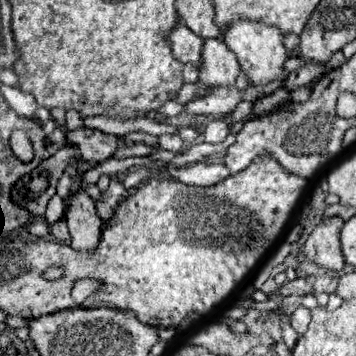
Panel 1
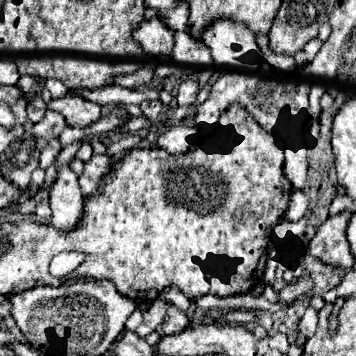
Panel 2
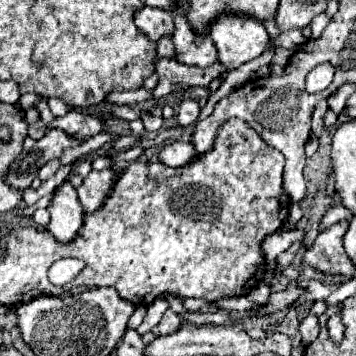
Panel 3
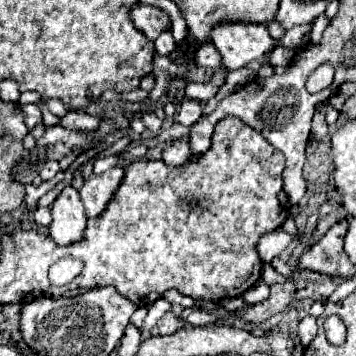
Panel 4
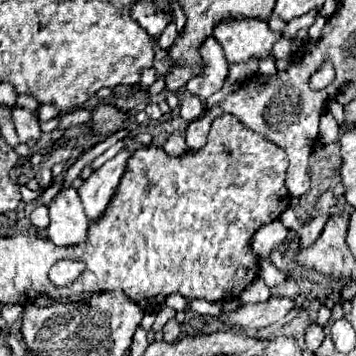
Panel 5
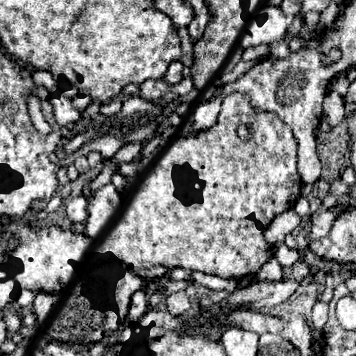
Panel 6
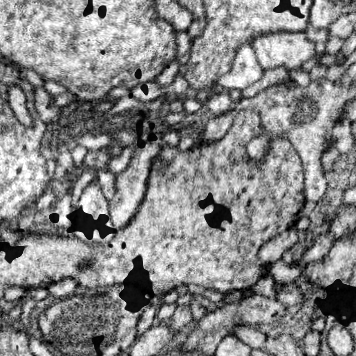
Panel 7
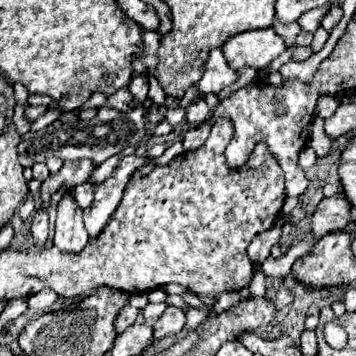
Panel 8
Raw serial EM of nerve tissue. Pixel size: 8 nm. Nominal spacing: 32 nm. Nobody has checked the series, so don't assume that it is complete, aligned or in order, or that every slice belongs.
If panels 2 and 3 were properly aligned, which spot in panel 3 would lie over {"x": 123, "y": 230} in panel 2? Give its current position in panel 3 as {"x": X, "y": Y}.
{"x": 120, "y": 240}

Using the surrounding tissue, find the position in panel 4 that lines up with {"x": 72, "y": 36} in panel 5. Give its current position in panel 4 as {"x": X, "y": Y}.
{"x": 70, "y": 39}

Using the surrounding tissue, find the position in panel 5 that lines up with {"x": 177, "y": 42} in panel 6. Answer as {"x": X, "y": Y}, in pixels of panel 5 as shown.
{"x": 148, "y": 48}

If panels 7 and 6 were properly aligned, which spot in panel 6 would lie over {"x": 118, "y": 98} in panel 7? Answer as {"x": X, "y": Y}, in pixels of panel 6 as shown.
{"x": 127, "y": 97}

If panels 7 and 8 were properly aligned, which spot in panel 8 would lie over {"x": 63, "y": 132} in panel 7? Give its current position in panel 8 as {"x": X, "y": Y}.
{"x": 38, "y": 144}

